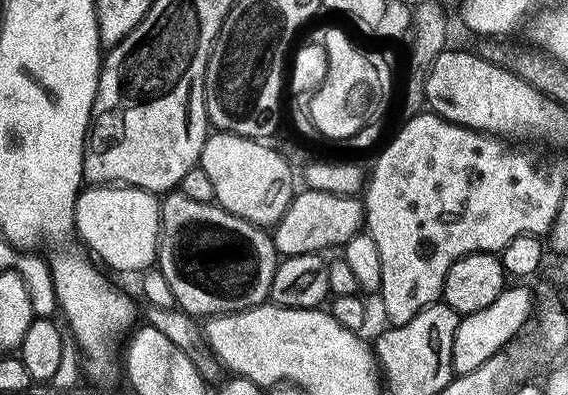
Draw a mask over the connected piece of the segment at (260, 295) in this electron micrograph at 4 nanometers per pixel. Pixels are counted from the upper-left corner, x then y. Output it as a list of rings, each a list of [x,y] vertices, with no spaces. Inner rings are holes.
[[[180,190],[162,197],[159,225],[157,267],[173,292],[176,307],[182,312],[194,318],[210,318],[245,308],[256,308],[270,297],[277,265],[275,241],[270,231],[251,224],[245,218],[237,218],[237,214],[229,214],[214,202],[186,197]],[[229,249],[232,260],[223,268],[223,280],[227,283],[223,295],[208,292],[192,280],[194,255],[206,254],[209,258],[219,260]]]

